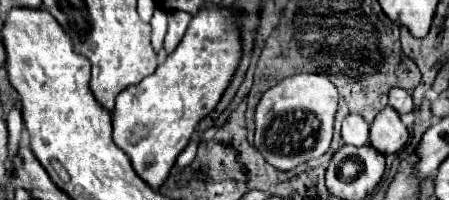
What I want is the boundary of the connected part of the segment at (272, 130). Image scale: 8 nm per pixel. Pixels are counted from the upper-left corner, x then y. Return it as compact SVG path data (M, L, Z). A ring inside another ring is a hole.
M294 74L264 92L256 108L254 146L268 164L278 170L292 170L302 162L328 152L338 108L338 92L324 74Z

